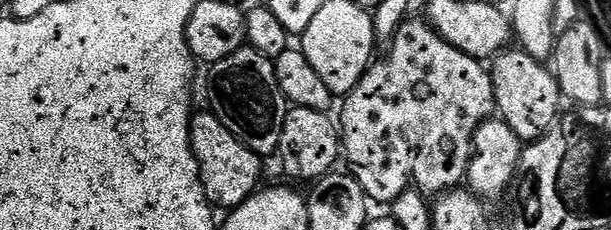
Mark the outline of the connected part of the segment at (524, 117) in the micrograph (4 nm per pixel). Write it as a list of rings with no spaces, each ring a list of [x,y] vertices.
[[[508,48],[491,59],[490,73],[499,117],[516,133],[521,143],[537,142],[557,125],[562,114],[562,95],[555,74],[545,63],[534,60],[522,49]]]

